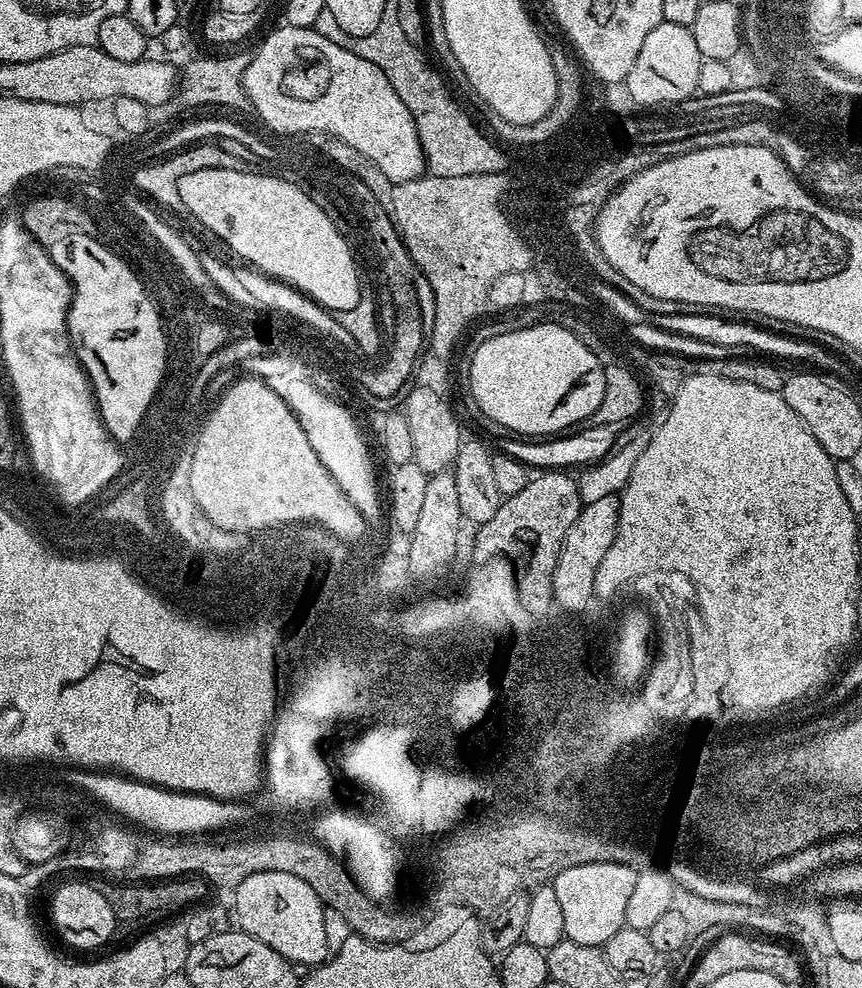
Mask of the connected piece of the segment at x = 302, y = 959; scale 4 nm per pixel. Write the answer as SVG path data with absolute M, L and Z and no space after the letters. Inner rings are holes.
M254 876L250 881L252 889L248 892L248 900L253 904L252 912L235 914L234 920L240 923L240 928L253 940L260 940L270 946L280 957L293 966L308 964L319 966L329 959L328 928L324 925L326 905L323 899L317 898L310 886L300 884L298 890L304 896L296 896L293 900L272 900L268 893L267 879L264 876Z

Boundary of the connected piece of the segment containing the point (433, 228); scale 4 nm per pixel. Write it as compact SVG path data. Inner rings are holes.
M425 174L416 180L406 182L406 188L392 184L392 197L386 200L386 207L392 222L400 234L400 243L406 246L412 261L420 267L426 282L430 282L432 302L430 305L430 331L426 336L426 347L422 359L414 372L414 382L430 386L450 386L448 359L464 332L464 327L489 303L488 295L496 279L506 274L504 256L500 256L500 240L508 236L509 224L496 208L498 192L484 192L484 186L494 186L487 174L474 176L434 176Z

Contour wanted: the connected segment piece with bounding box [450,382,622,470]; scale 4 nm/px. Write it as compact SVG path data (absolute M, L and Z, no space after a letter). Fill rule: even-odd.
M466 382L453 383L450 388L452 409L462 421L463 427L477 428L481 437L493 436L501 453L505 456L513 456L515 460L532 470L575 470L583 469L590 464L597 464L604 459L613 448L616 447L622 436L622 428L619 424L603 424L602 426L580 426L567 434L556 434L551 438L529 438L503 428L500 424L493 424L488 415L478 406L478 402L472 396L472 388Z

